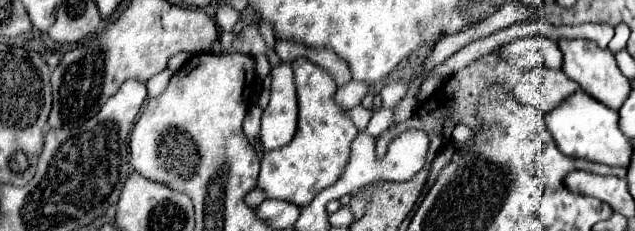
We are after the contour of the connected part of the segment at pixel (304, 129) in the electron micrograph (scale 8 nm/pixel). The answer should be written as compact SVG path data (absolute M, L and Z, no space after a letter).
M295 60L291 66L299 100L297 132L287 146L263 154L257 186L267 192L267 198L307 206L323 188L337 182L347 164L349 144L353 142L357 128L353 126L349 112L335 102L335 82L319 70L319 66L307 60Z

